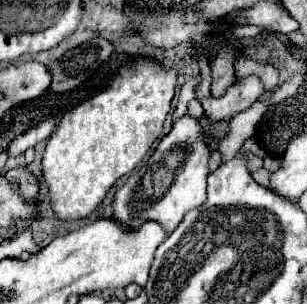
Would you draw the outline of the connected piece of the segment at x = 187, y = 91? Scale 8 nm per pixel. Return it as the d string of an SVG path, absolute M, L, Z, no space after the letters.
M201 74L197 77L189 79L181 88L179 99L176 105L176 110L173 115L172 122L174 123L180 116L187 111L188 103L194 99L194 89L201 81Z

